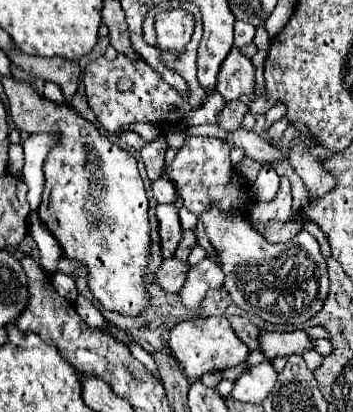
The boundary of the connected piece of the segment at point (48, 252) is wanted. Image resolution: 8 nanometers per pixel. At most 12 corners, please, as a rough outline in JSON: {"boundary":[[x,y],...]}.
{"boundary":[[37,212],[29,214],[29,234],[37,242],[39,264],[55,274],[61,248]]}

